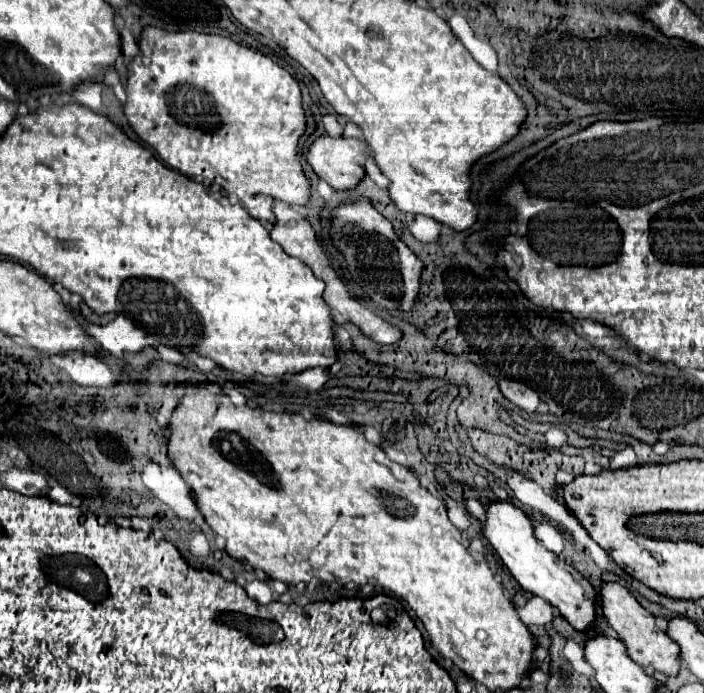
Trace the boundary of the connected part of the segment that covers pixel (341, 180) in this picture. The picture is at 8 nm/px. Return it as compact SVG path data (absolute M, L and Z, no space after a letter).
M320 136L308 152L314 172L334 190L354 190L364 178L368 152L364 142L356 138Z

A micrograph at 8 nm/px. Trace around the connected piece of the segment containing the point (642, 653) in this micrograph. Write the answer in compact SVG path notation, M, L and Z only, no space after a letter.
M610 582L602 586L602 610L608 620L608 624L618 632L618 636L624 640L628 648L628 656L640 664L642 668L654 666L656 672L662 672L666 676L676 676L680 670L680 646L658 628L656 618L638 604L638 600L620 584Z

